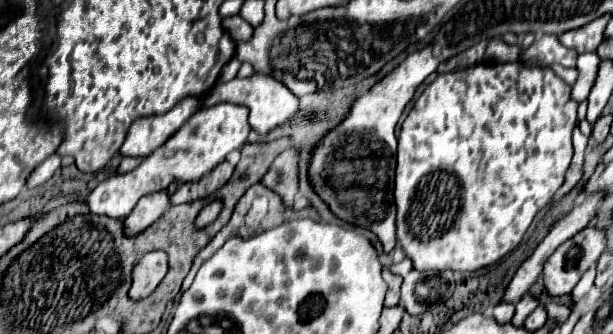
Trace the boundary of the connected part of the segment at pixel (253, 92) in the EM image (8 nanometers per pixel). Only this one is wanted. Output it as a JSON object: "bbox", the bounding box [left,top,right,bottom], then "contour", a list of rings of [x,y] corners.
{"bbox":[201,74,301,134],"contour":[[[253,74],[251,78],[235,78],[231,82],[217,84],[209,92],[209,96],[205,98],[205,102],[201,106],[209,108],[209,106],[215,106],[219,102],[231,102],[231,104],[247,106],[249,108],[249,126],[251,126],[251,130],[255,130],[259,134],[267,134],[273,128],[287,124],[301,110],[297,96],[293,92],[289,92],[287,86],[283,86],[281,82],[277,82],[265,74]]]}

